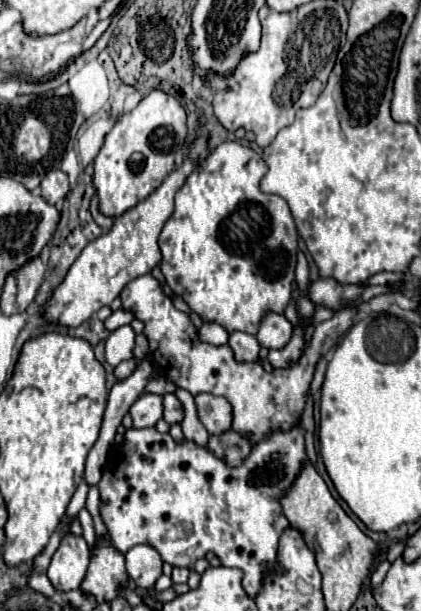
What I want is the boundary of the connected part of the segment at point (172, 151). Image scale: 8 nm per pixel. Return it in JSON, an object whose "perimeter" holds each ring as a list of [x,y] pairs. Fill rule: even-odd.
{"perimeter":[[[153,90],[131,112],[123,114],[105,138],[105,146],[95,158],[93,184],[99,196],[99,210],[105,216],[121,216],[137,202],[145,200],[161,186],[165,176],[175,168],[175,158],[187,142],[187,114],[179,100],[161,90]],[[141,152],[145,156],[143,170],[133,172],[129,156]]]}

